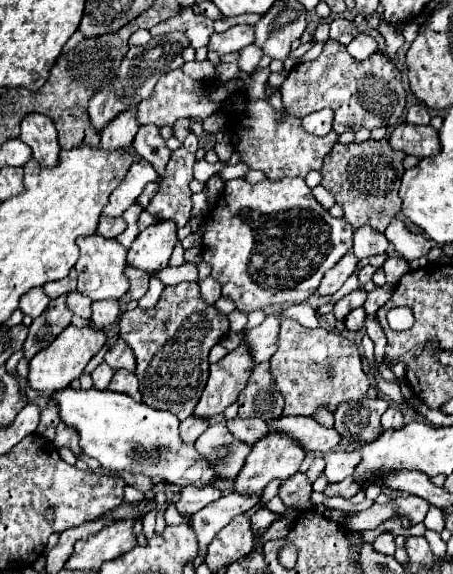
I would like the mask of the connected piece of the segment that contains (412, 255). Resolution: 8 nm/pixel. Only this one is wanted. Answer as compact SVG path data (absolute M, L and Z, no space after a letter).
M394 217L394 219L390 221L390 225L386 227L384 235L386 235L386 239L394 245L396 253L402 255L402 257L408 259L408 261L414 261L414 259L418 259L418 257L424 257L424 255L430 251L428 239L426 239L424 235L420 235L420 233L412 233L412 231L404 225L404 221L400 221L400 219L396 219L396 217Z

